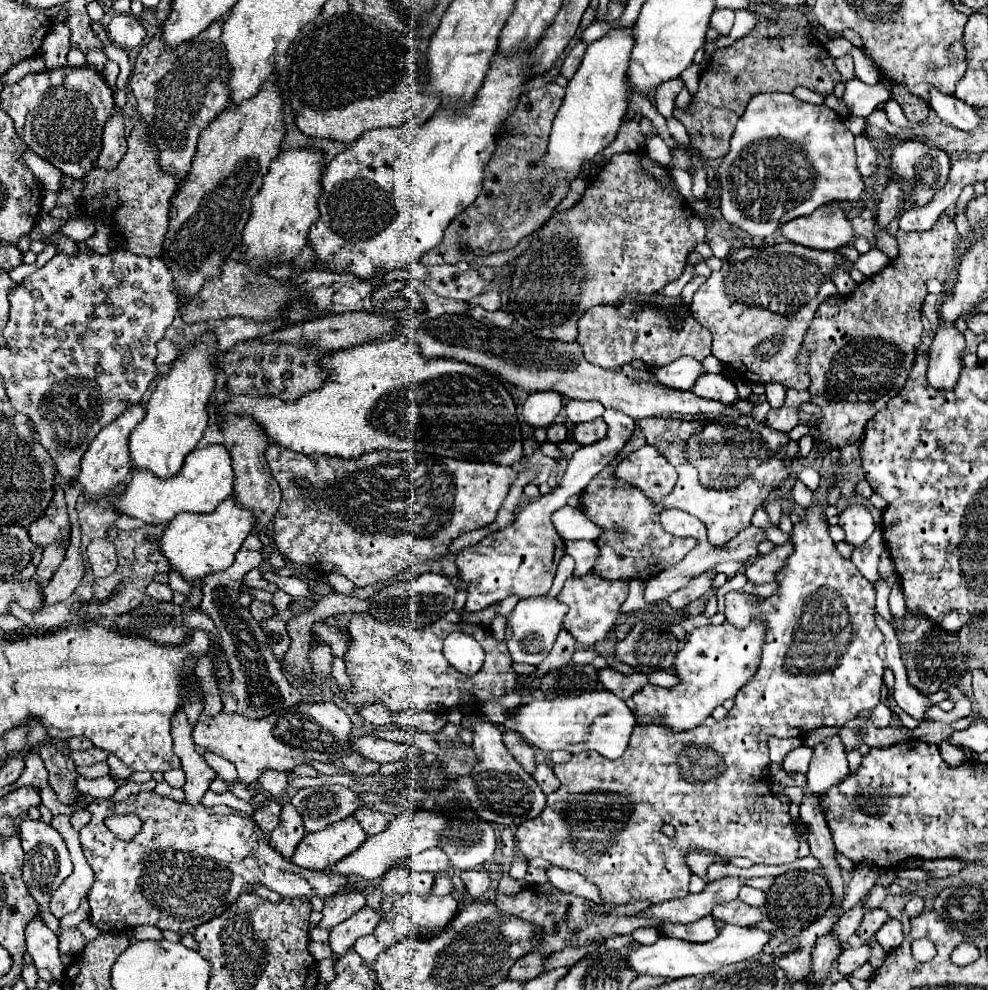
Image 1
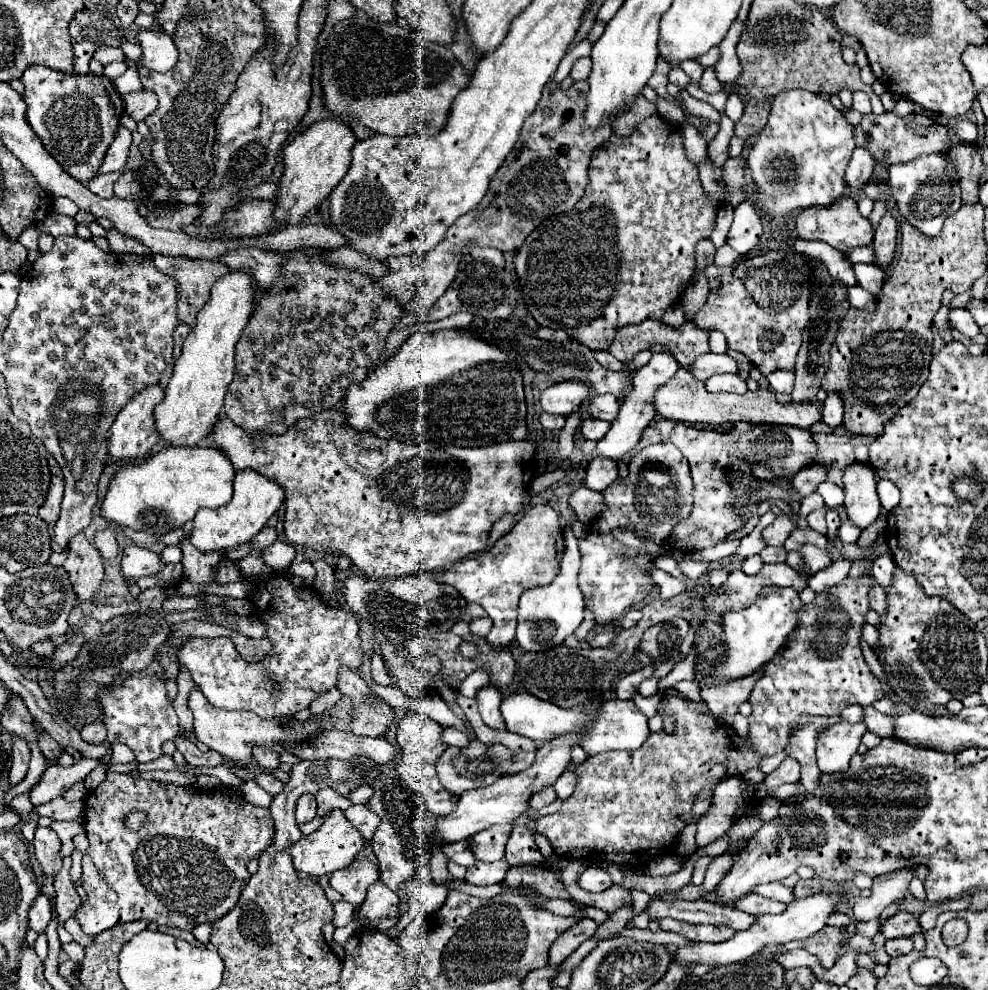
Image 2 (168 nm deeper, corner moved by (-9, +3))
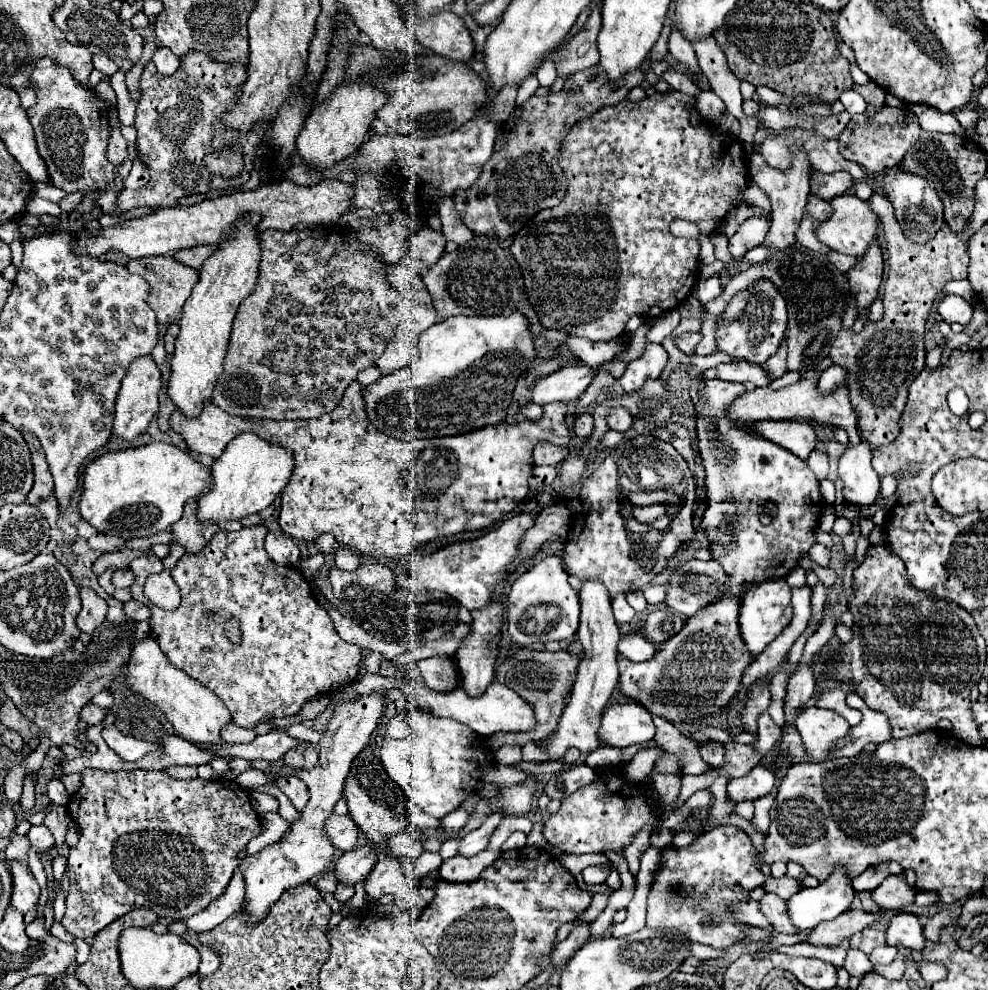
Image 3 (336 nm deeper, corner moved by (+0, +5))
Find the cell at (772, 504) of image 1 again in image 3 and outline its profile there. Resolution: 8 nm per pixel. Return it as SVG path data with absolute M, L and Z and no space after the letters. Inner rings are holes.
M813 451L807 459L807 465L813 469L815 477L817 479L825 479L827 477L827 471L829 471L829 461L827 461L827 455L821 453L821 451Z

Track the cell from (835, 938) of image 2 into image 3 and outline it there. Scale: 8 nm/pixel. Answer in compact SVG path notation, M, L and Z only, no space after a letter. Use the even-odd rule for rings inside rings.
M849 909L841 913L837 919L819 923L815 929L811 929L805 937L805 943L815 947L835 947L841 941L849 939L857 931L871 925L875 917L863 909Z

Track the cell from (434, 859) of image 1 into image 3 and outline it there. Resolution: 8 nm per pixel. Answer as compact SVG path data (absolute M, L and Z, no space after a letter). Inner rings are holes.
M501 815L487 817L487 821L479 829L475 829L475 831L467 833L465 837L461 837L457 853L463 855L463 857L473 857L475 853L483 851L487 847L487 843L489 843L489 837L491 837L493 829L499 825L499 821L501 821Z

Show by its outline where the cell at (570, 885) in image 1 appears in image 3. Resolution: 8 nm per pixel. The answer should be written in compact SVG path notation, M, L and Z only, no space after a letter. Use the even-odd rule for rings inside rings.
M609 863L607 865L593 865L593 867L587 867L587 869L583 869L583 881L587 883L587 885L597 885L597 883L605 883L605 879L607 879L607 875L609 875Z

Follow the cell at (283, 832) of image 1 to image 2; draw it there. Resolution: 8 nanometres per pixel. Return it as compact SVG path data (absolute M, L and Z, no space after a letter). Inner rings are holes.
M306 793L298 799L298 805L296 805L296 821L298 823L308 823L312 821L316 815L316 799L314 795Z

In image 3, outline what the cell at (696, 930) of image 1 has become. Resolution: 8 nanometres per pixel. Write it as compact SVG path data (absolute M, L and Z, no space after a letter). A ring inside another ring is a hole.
M715 827L701 833L687 849L665 849L647 900L647 927L657 931L673 929L689 941L715 949L725 949L741 941L745 937L743 925L727 915L723 908L747 900L748 892L765 881L761 869L753 865L753 853L755 849L749 835L739 827ZM671 889L681 889L685 897L680 902L667 903Z

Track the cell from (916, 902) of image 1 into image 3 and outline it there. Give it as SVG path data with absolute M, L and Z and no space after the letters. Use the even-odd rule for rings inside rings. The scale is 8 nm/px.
M955 903L953 907L949 907L949 909L945 909L945 911L939 911L937 915L931 915L931 917L925 921L925 925L923 925L925 937L927 937L929 941L939 941L939 931L941 931L941 927L943 927L945 923L949 923L953 917L957 919L959 915L961 915L961 905L959 905L959 903Z

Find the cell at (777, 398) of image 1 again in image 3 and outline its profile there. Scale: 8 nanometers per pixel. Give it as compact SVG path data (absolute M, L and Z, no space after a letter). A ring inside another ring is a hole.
M783 341L783 345L781 345L781 349L765 363L765 371L767 371L767 375L771 377L771 379L781 379L785 373L787 373L787 369L785 369L785 355L787 355L787 347L785 347L787 343Z

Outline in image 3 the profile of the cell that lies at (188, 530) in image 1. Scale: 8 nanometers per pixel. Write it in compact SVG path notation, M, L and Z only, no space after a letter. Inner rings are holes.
M241 433L231 441L231 445L227 445L223 457L213 461L211 469L215 473L215 485L207 495L199 499L197 519L201 523L241 521L243 517L269 507L283 491L293 471L293 453L261 441L253 433Z

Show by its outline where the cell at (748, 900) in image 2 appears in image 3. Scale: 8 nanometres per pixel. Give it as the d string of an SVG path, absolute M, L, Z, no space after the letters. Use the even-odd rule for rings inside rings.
M765 893L759 901L759 909L777 933L797 933L791 921L785 917L785 901L773 893Z

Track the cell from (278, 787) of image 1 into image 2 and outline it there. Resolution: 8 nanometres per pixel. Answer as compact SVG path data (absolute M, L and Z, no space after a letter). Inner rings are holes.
M254 745L252 747L252 753L254 753L254 761L260 765L260 767L270 767L270 769L278 769L280 765L280 759L278 759L278 753L264 747L264 745Z

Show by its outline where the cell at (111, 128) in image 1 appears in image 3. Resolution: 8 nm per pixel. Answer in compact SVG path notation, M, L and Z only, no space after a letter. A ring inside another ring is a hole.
M71 193L71 195L65 195L61 201L59 201L59 207L63 213L71 213L77 209L77 205L85 199L87 193Z

